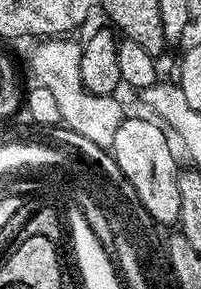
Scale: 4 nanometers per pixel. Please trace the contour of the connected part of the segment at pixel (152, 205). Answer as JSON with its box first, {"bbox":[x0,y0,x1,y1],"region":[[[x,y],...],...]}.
{"bbox":[110,118,180,225],"region":[[[124,118],[118,125],[110,154],[125,179],[134,187],[138,201],[153,221],[157,225],[164,225],[164,223],[172,225],[176,223],[178,217],[178,201],[180,200],[176,180],[178,166],[176,167],[176,159],[172,156],[172,147],[164,136],[165,128],[159,122],[148,119]]]}

